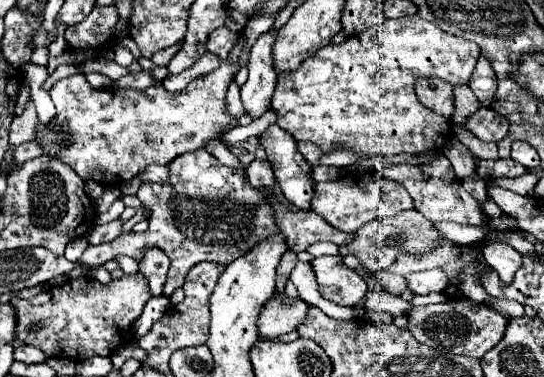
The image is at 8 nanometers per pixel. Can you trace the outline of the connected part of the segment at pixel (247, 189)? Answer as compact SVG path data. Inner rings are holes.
M198 149L198 153L184 153L170 163L170 177L166 185L142 183L138 189L140 203L150 209L148 229L144 233L120 235L112 243L88 247L76 261L78 269L72 269L68 277L80 277L86 269L98 267L116 255L128 255L140 261L144 247L158 247L170 259L168 279L162 291L162 295L170 297L174 289L184 285L184 277L194 265L202 261L230 265L242 253L248 253L272 235L280 235L284 239L274 221L274 207L268 201L272 195L272 189L254 189L250 181L246 181L244 169L230 169L222 165L206 149Z

